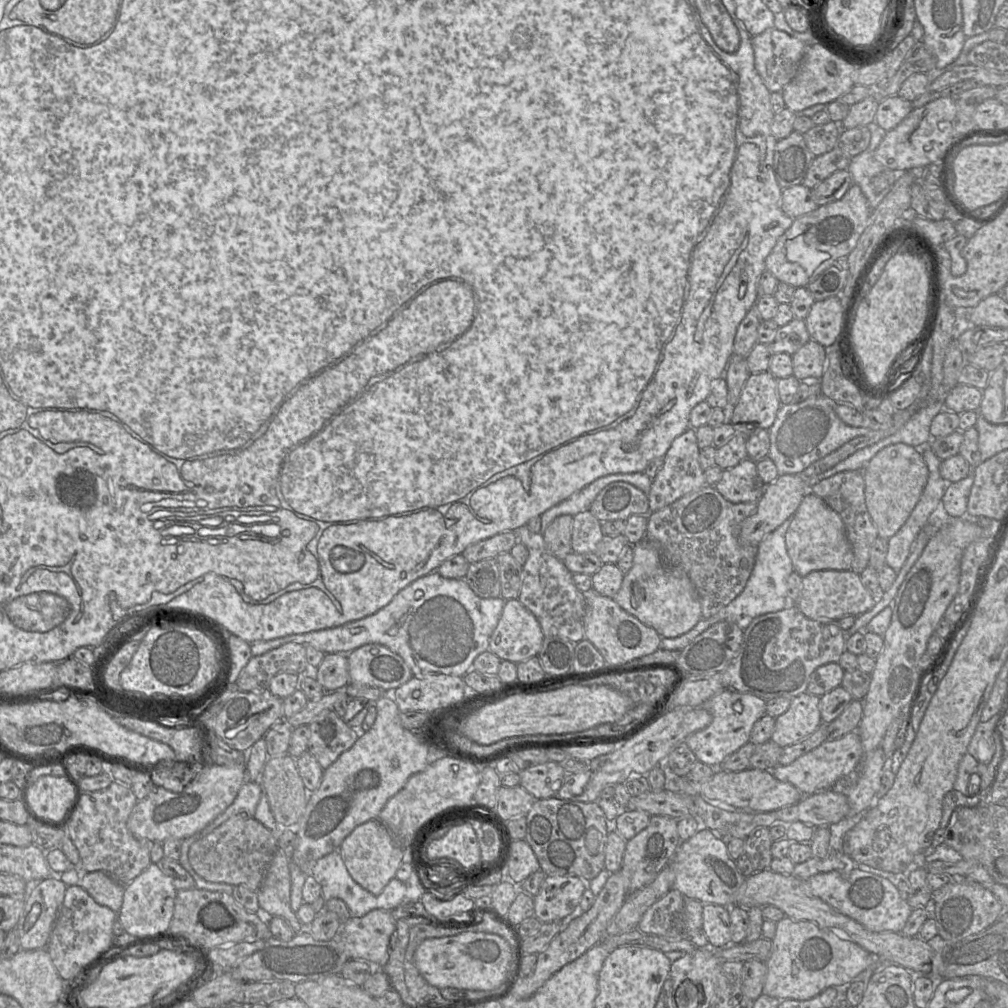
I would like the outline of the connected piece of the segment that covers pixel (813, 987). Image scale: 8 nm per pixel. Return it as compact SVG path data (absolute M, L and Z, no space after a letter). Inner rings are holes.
M785 916L776 924L763 994L779 1000L809 1000L829 987L848 986L877 960L855 942L811 921Z

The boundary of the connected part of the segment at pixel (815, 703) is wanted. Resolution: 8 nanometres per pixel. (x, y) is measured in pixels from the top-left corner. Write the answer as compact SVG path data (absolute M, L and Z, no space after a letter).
M804 692L793 697L787 711L775 719L771 741L785 748L810 736L821 723L820 697Z

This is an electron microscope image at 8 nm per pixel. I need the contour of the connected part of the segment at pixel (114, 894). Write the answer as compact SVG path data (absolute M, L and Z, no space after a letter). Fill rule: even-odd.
M103 871L82 872L79 886L100 905L118 912L122 906L125 885Z

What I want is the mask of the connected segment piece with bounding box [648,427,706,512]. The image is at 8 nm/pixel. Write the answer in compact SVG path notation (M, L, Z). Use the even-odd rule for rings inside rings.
M689 427L684 433L674 439L664 456L664 465L652 479L648 494L649 512L655 512L706 485L704 471L699 462L699 454L700 448L696 438L696 429Z

